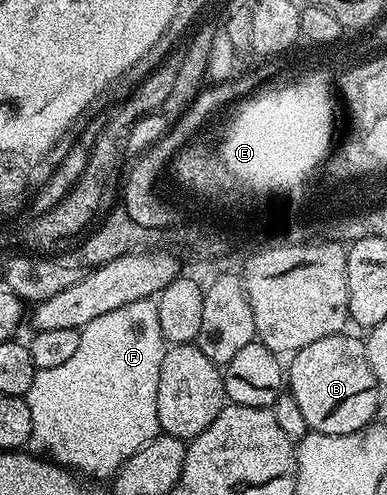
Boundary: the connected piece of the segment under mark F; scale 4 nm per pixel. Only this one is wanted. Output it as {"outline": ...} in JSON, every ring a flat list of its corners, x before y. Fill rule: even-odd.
{"outline":[[155,299,130,302,126,306,118,306,118,310,110,310,110,314,102,314,102,318,94,318,94,322,90,322,85,328,80,329,78,350,67,362,62,362,62,366,53,366,51,370,37,368,34,374,34,383,31,384,26,397,30,406,30,422,32,423,32,433,28,439,27,447,33,453,39,454,73,473,89,472,92,476,111,477,142,445,149,444,150,441,161,435,156,399,158,398,158,374,165,351,166,341,162,334,162,326,158,326,158,306]]}

